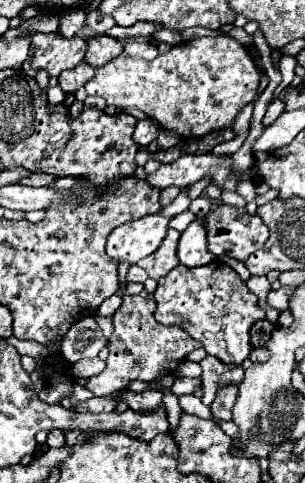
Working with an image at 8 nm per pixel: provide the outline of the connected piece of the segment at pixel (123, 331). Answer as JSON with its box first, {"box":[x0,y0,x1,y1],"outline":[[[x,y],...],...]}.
{"box":[86,296,202,396],"outline":[[[122,296],[122,306],[114,312],[114,332],[108,340],[110,356],[106,360],[106,368],[86,380],[86,388],[94,396],[108,396],[112,392],[128,388],[132,380],[158,380],[168,376],[176,370],[176,366],[190,354],[192,350],[200,348],[202,344],[190,338],[180,326],[162,326],[154,318],[156,300],[142,298],[142,296]]]}

